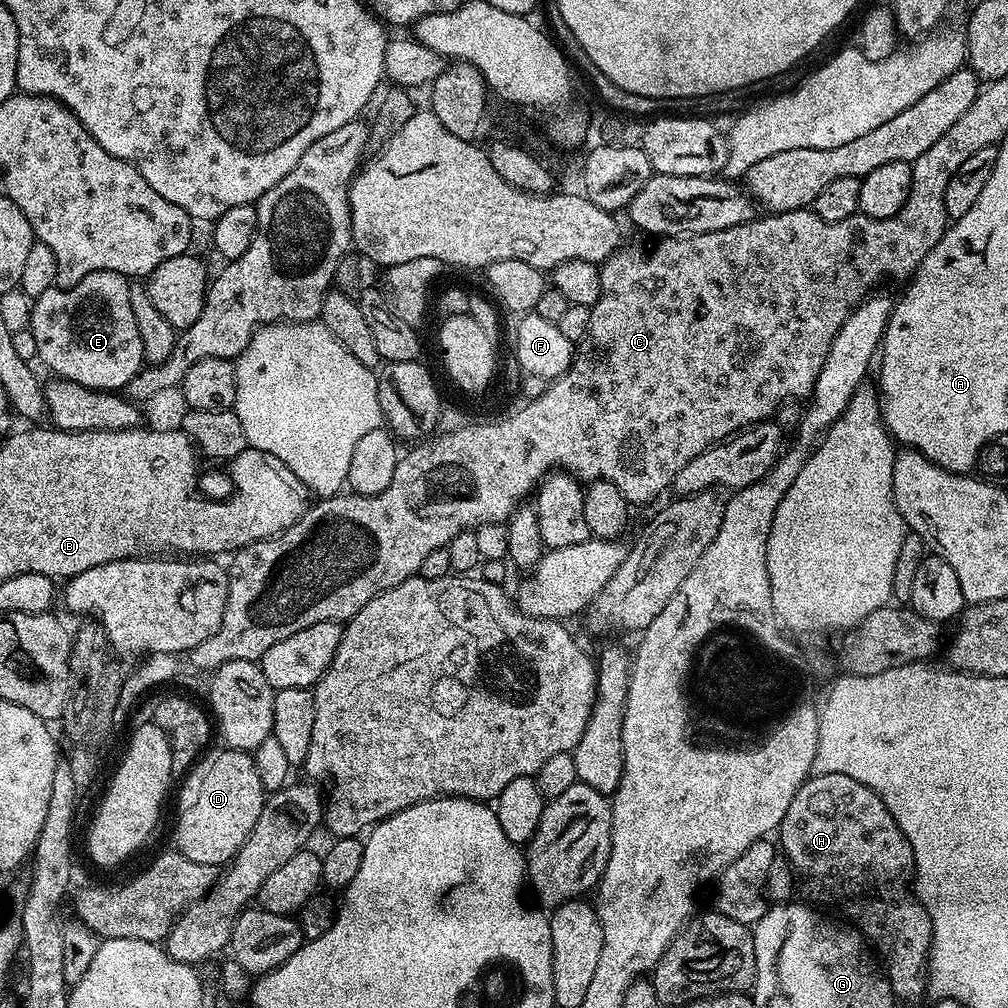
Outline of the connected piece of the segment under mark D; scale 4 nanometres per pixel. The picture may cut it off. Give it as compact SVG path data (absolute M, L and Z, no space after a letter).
M227 746L212 751L205 751L183 777L174 848L190 858L190 862L224 866L236 855L242 842L250 838L250 830L254 830L254 822L262 814L266 793L247 751Z

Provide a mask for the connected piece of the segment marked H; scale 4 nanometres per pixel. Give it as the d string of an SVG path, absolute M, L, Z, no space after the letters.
M822 772L813 774L808 777L808 781L800 787L798 794L794 794L794 802L790 802L790 807L786 810L786 818L782 818L778 829L778 848L782 853L783 859L792 865L792 871L796 873L801 881L804 880L820 895L820 900L824 904L833 904L840 912L845 912L849 916L851 923L855 925L865 941L884 959L883 967L886 969L886 975L892 994L897 1001L916 1000L920 995L925 995L928 987L928 952L932 948L932 920L928 917L928 912L920 904L920 900L916 897L914 887L914 877L916 874L916 863L914 862L914 854L910 842L906 838L906 834L902 834L902 830L898 826L898 822L894 822L894 818L890 814L890 810L886 810L886 806L882 802L882 798L878 798L878 794L874 794L874 790L870 790L866 786L862 786L862 782L854 782L854 778L846 778L846 774L836 774L835 772Z

